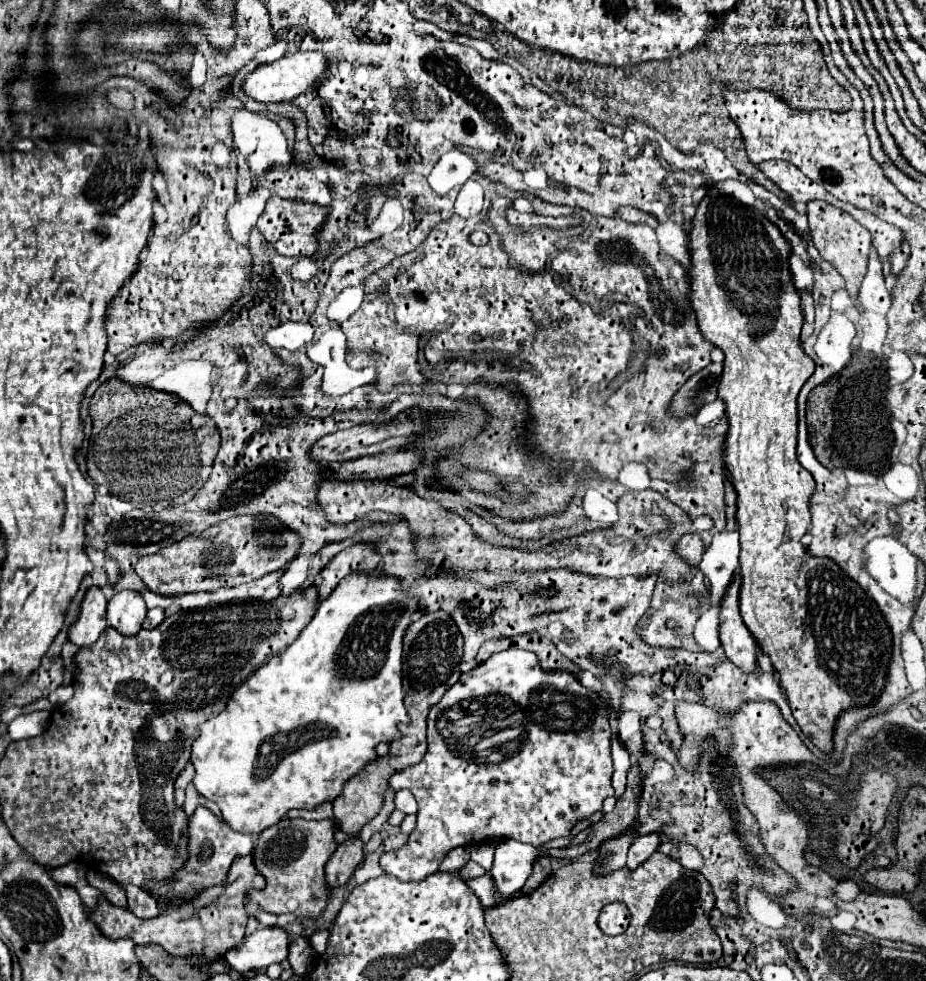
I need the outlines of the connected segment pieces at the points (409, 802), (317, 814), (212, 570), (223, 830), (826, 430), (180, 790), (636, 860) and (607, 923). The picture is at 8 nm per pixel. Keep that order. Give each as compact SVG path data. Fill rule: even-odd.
M397 791L395 793L395 807L403 813L417 813L417 803L415 797L407 791Z
M323 801L323 805L317 805L313 811L289 811L287 813L289 819L295 819L295 817L303 817L303 819L333 819L333 803L329 801Z
M239 515L213 525L199 537L187 537L179 543L163 547L153 555L141 557L135 565L135 571L153 593L175 597L259 579L289 563L297 549L297 535L283 529L273 517Z
M197 807L195 815L189 819L189 861L187 861L187 867L177 873L175 883L169 883L169 885L147 883L149 893L169 899L171 905L179 905L183 901L189 901L195 895L199 895L203 889L213 887L213 885L221 885L225 881L235 857L243 857L243 855L251 853L253 845L255 845L253 835L235 833L229 825L217 821L217 817L207 807Z
M871 353L853 355L847 369L837 373L835 377L827 379L825 383L817 385L809 397L807 397L807 425L811 425L809 431L809 443L813 447L815 457L829 469L833 467L851 467L859 471L869 471L873 475L879 475L883 469L889 467L889 455L893 449L893 431L889 425L889 417L885 417L885 403L883 395L887 391L887 371L877 371L871 363Z
M187 763L185 769L179 773L177 781L175 781L175 803L181 807L183 801L185 801L185 787L191 783L193 779L193 765Z
M657 833L637 837L631 843L631 849L629 849L629 855L627 855L627 867L637 869L657 847L659 847L659 835Z
M613 903L603 907L599 915L599 927L607 935L621 935L629 925L629 911L623 903Z

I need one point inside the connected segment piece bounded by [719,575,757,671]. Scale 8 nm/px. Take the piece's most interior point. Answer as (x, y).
(740, 646)

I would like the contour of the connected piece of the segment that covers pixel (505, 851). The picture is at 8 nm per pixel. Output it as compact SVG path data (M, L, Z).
M505 839L495 847L493 867L489 877L493 879L495 893L501 899L511 899L519 891L527 877L531 875L531 865L541 851L533 845L519 843L515 839Z

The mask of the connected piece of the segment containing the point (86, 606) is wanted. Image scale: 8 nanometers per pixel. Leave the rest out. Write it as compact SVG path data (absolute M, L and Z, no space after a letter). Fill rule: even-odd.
M93 587L87 591L83 605L81 605L81 615L79 621L69 629L69 641L75 643L77 647L91 647L95 641L101 637L103 629L107 629L107 619L105 611L107 609L107 599L101 589Z

